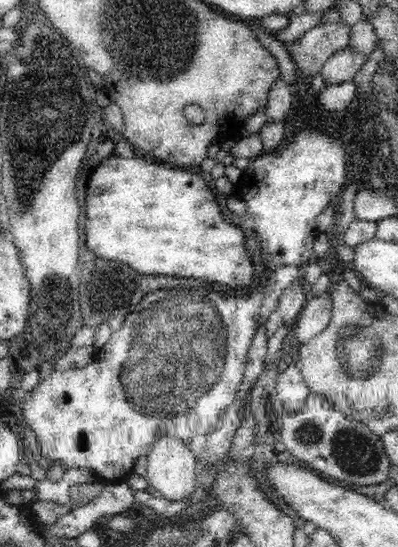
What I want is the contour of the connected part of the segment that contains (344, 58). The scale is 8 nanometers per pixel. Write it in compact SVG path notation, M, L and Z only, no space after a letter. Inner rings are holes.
M345 45L341 51L337 51L335 55L331 55L323 67L321 67L321 77L324 85L333 83L343 83L343 81L351 80L355 77L355 73L367 61L364 53L350 49Z

